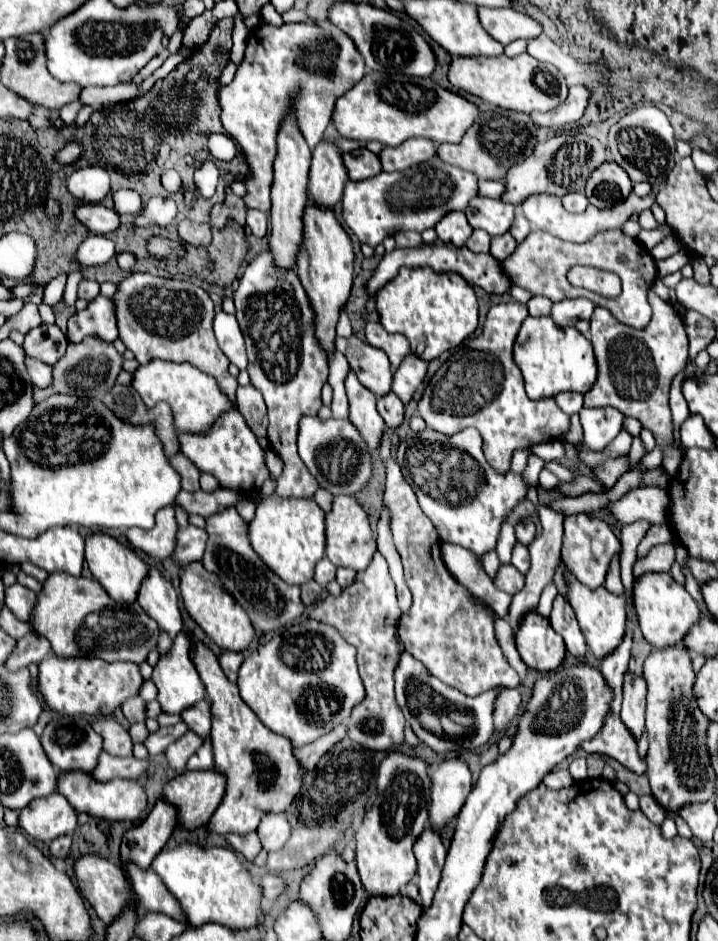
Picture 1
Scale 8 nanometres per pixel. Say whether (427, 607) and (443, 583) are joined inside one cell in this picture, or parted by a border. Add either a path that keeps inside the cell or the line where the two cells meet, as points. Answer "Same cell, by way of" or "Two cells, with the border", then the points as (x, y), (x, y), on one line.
Same cell, by way of (441, 602)

